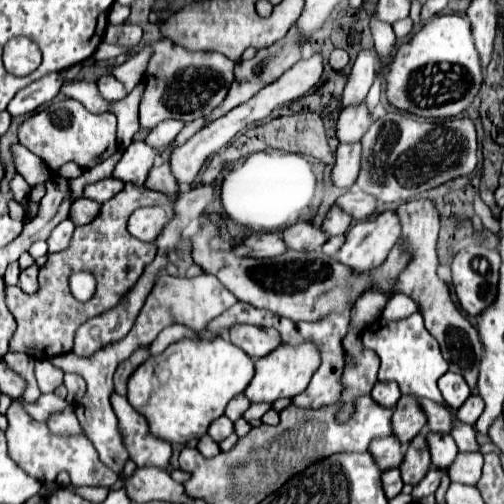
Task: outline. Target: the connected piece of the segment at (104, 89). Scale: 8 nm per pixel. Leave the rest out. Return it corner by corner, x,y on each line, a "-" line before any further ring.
107,75
105,77
105,83
99,83
99,93
105,101
119,101
123,97
127,97
127,91
123,87
121,81
117,81
113,75

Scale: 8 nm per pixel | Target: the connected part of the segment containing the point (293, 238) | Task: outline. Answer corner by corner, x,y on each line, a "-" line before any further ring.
299,221
299,223
295,223
295,227
289,227
287,231
283,231
283,239
289,249
315,251
329,239
329,235
323,229
313,227
307,221

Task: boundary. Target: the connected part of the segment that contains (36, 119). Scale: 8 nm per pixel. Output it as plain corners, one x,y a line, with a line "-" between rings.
65,99
55,101
49,105
49,109
43,109
31,117
27,117
19,129
19,143
25,145
31,153
41,157
49,171
59,171
65,163
77,163
79,167
91,169
97,163
109,159
117,151
117,117
107,113
89,113
83,103
77,99

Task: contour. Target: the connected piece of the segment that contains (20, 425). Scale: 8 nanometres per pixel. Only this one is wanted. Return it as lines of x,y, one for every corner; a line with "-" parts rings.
17,401
11,403
11,407
7,411
7,421
9,421
9,427
7,427
5,435
7,435
11,459
19,461
19,467
23,467
27,471
27,475
39,479
41,483
55,483
55,477
59,471
67,471
71,475
73,485
111,487
117,483
119,475
115,471
109,471
109,467
103,467
103,463
99,463
97,451
86,436
59,437
51,435
47,431
47,425
35,421
27,413
23,413
23,407
19,407

